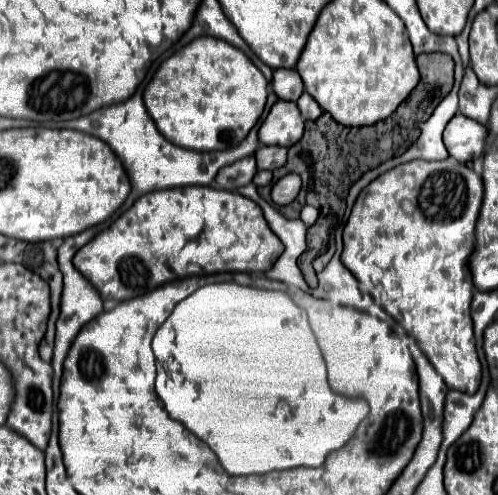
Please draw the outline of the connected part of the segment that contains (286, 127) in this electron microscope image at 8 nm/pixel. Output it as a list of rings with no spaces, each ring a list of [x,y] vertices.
[[[278,99],[258,129],[262,145],[294,145],[304,133],[304,119],[294,101]]]

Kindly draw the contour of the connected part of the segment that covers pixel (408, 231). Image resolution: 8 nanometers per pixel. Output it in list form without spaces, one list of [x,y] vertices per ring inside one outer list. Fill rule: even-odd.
[[[448,157],[444,161],[410,161],[376,177],[354,203],[342,231],[342,263],[352,269],[362,289],[392,315],[422,349],[426,359],[450,389],[474,393],[480,383],[480,361],[474,347],[470,301],[474,293],[468,275],[468,257],[474,251],[474,225],[482,203],[482,177],[464,163]]]

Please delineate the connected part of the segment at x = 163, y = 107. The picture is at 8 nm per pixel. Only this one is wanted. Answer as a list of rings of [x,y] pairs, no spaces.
[[[198,37],[156,69],[144,89],[144,105],[158,131],[178,147],[218,151],[236,147],[260,119],[268,97],[268,81],[234,45]]]

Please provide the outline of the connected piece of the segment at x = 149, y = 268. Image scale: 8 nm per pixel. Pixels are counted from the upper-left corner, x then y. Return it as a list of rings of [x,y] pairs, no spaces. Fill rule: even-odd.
[[[176,187],[142,195],[108,229],[100,231],[86,247],[74,255],[74,267],[98,289],[104,299],[124,301],[144,295],[174,277],[210,275],[210,273],[254,273],[268,271],[282,253],[282,243],[266,225],[262,209],[240,193],[214,187]]]

